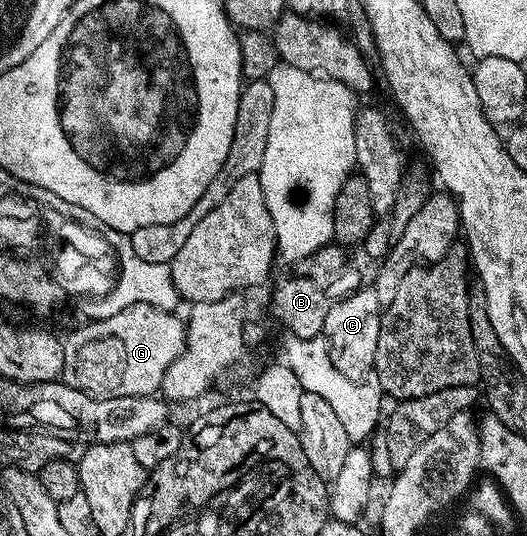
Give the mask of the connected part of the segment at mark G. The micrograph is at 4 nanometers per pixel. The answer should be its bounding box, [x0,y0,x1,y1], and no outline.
[61,303,186,398]

